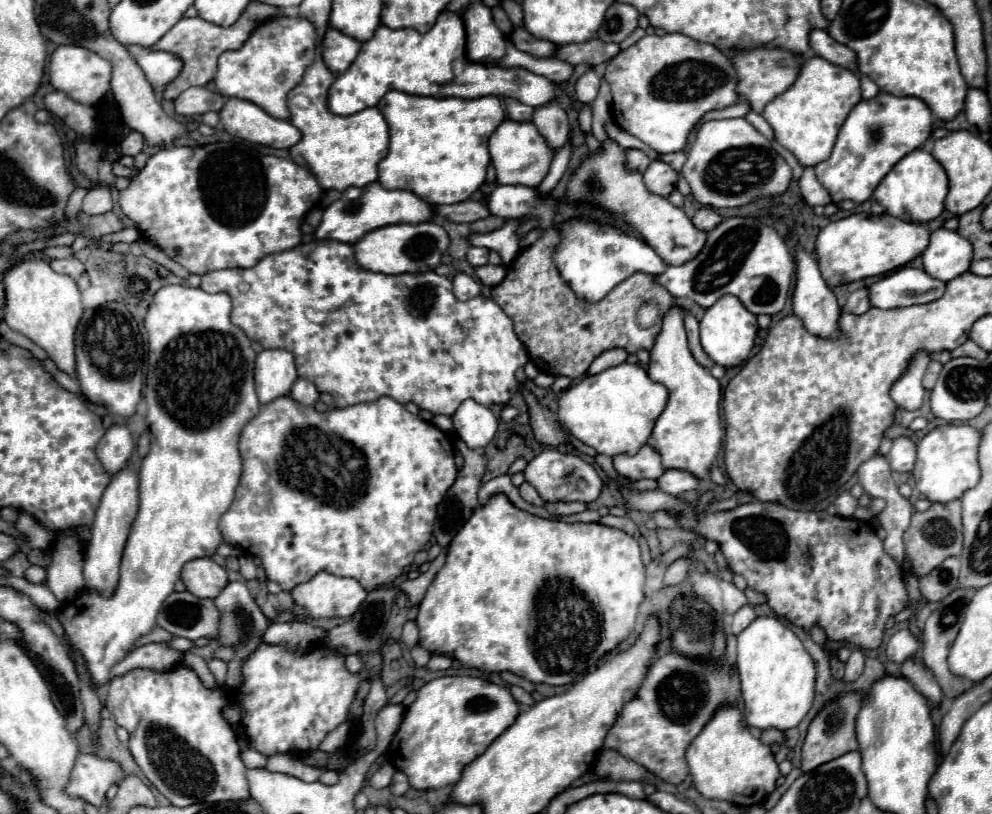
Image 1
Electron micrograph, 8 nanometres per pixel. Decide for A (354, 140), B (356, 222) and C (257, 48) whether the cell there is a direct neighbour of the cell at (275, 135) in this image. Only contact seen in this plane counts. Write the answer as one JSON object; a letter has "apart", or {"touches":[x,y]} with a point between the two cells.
{"A":{"touches":[297,130]},"B":"apart","C":{"touches":[258,106]}}

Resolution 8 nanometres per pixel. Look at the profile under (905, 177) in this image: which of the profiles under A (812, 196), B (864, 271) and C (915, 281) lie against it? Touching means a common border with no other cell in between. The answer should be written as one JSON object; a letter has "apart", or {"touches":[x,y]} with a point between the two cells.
{"A":"apart","B":{"touches":[905,220]},"C":"apart"}

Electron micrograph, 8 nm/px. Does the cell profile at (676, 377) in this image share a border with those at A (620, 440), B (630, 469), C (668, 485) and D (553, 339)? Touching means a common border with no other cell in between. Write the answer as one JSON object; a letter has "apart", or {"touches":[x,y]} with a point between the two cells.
{"A":{"touches":[664,402]},"B":{"touches":[658,455]},"C":{"touches":[687,472]},"D":{"touches":[657,335]}}

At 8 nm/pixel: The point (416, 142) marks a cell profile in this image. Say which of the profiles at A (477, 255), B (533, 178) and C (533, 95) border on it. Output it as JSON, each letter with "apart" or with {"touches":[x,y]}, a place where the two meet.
{"A":"apart","B":{"touches":[489,139]},"C":{"touches":[436,96]}}

